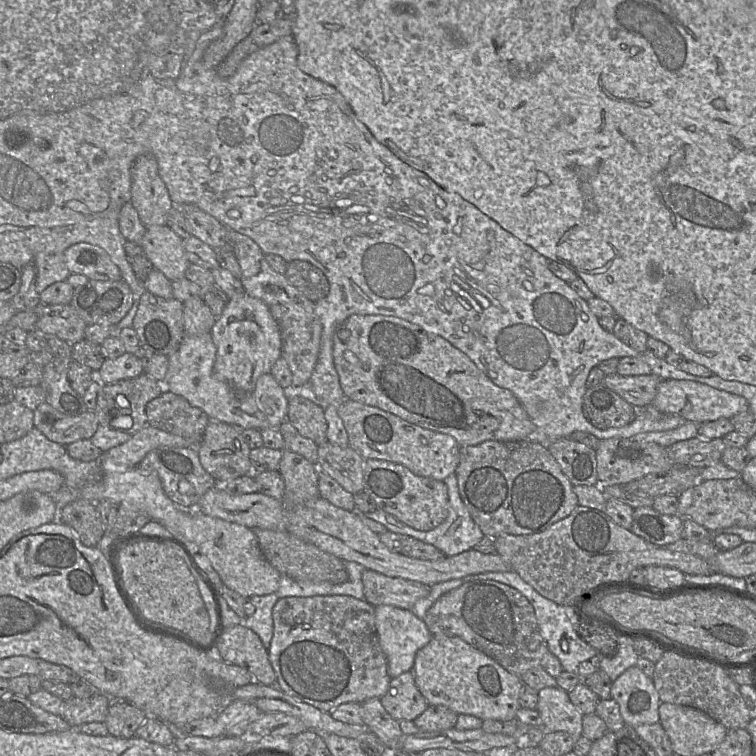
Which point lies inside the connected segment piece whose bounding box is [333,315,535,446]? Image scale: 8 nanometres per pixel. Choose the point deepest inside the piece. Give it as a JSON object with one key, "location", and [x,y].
{"location":[387,362]}

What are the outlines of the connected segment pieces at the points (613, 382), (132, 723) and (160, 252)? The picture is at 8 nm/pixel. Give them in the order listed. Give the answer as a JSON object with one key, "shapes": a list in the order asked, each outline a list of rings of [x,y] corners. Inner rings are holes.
{"shapes":[[[[614,373],[605,375],[602,384],[633,407],[642,408],[651,404],[661,381],[661,378],[653,374],[621,376]]],[[[113,701],[108,709],[105,724],[108,733],[119,738],[135,736],[137,729],[146,721],[147,715],[126,701]]],[[[156,225],[146,229],[141,247],[153,267],[161,271],[170,281],[185,278],[189,265],[183,239],[167,225]]]]}

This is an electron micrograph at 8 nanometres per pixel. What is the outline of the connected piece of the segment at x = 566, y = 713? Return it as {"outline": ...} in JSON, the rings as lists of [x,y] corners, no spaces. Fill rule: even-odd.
{"outline":[[[555,686],[539,690],[536,710],[544,731],[564,731],[574,737],[582,736],[583,714],[564,689]]]}

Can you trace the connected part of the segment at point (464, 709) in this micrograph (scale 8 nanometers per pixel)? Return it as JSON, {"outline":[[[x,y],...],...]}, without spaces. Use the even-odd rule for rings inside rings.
{"outline":[[[433,635],[427,645],[417,651],[411,669],[415,684],[429,705],[443,705],[459,714],[467,714],[481,720],[509,721],[516,718],[520,708],[519,695],[523,688],[520,676],[515,675],[495,660],[469,645],[459,637]]]}

